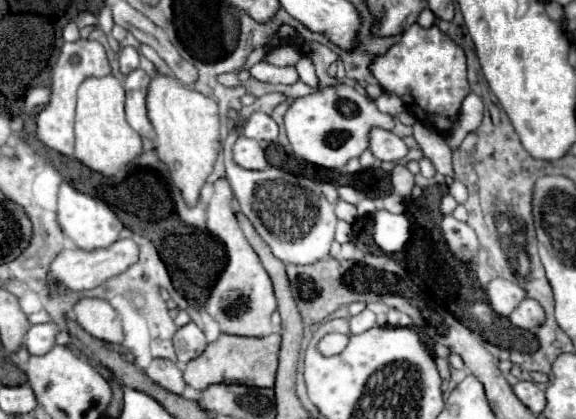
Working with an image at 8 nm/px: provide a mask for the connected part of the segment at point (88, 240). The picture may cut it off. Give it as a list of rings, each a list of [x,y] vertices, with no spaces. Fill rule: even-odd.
[[[63,180],[61,186],[59,186],[57,216],[59,216],[61,230],[77,246],[81,246],[85,250],[95,250],[95,248],[107,248],[107,246],[111,246],[119,238],[119,232],[123,230],[123,224],[117,218],[117,214],[103,200],[97,200],[97,198],[93,198],[89,194],[83,194],[83,192],[75,190],[67,180]]]

